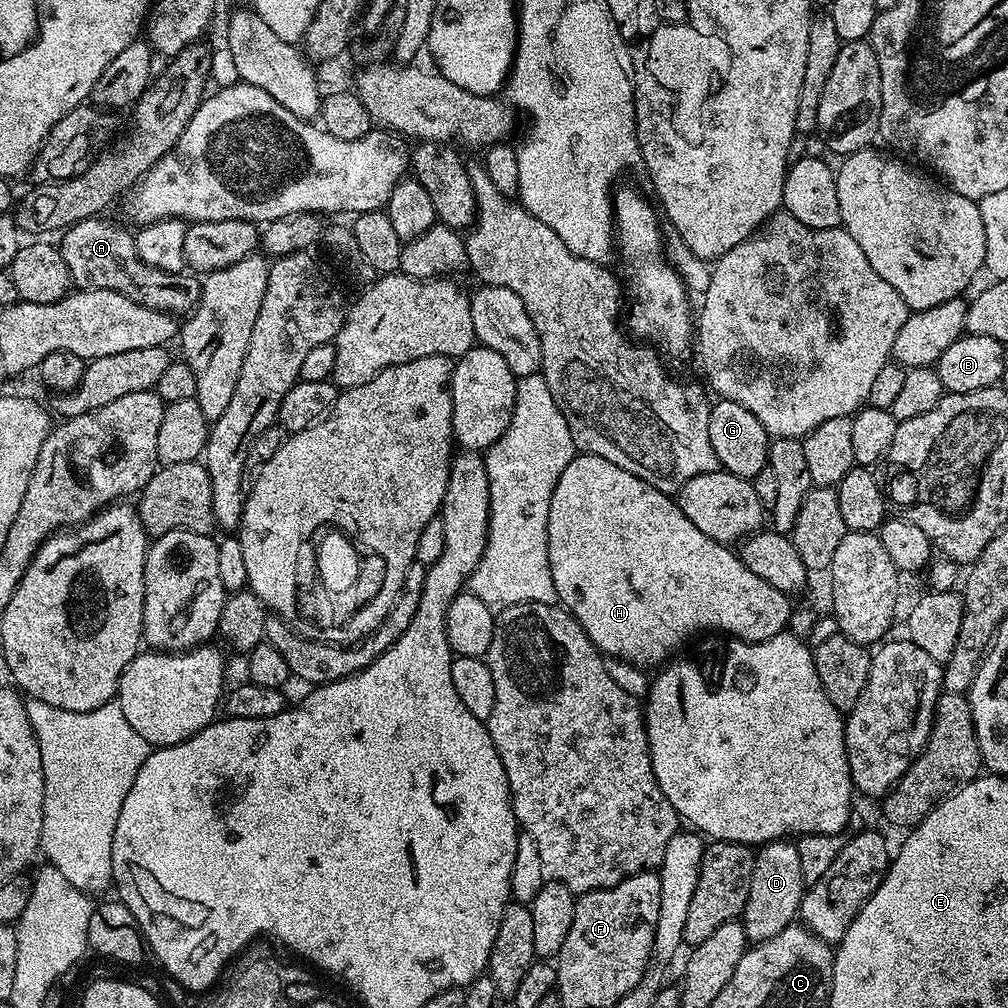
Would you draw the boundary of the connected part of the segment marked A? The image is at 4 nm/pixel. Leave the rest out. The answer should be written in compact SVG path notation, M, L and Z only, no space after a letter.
M93 218L72 224L63 230L62 238L58 240L73 285L80 290L114 290L150 310L171 312L177 318L191 313L200 301L201 277L187 271L171 272L146 266L146 262L138 258L135 235L131 231L128 233L122 225L104 219Z

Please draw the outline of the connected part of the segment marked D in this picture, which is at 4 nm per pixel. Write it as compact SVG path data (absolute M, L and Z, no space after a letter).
M785 838L759 845L754 858L754 874L750 874L750 898L746 898L742 917L749 942L761 944L764 940L774 938L774 934L782 934L782 930L786 930L786 926L799 917L805 891L802 865L795 843Z

